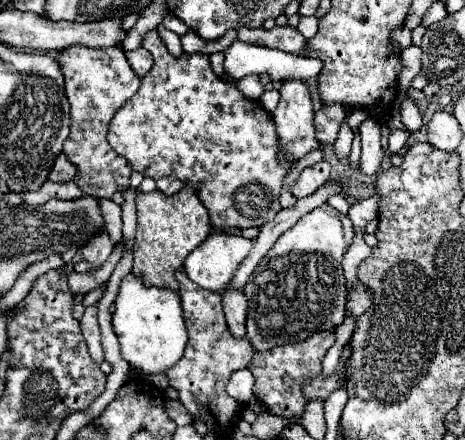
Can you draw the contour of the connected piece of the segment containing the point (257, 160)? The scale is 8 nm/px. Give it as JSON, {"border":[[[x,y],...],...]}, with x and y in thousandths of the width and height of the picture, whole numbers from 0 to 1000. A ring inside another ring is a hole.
{"border":[[[327,68],[327,73],[314,77],[305,105],[331,127],[331,150],[327,150],[327,159],[305,177],[305,195],[301,195],[297,214],[284,218],[284,223],[245,259],[245,268],[241,268],[241,277],[237,277],[237,295],[232,295],[232,323],[237,323],[237,332],[241,332],[258,355],[267,355],[267,359],[284,373],[284,382],[288,382],[292,391],[331,405],[335,418],[340,418],[340,432],[348,432],[348,436],[361,441],[361,445],[387,434],[400,420],[413,423],[413,427],[422,432],[426,450],[434,455],[434,464],[439,464],[443,477],[447,477],[452,514],[456,514],[460,527],[482,527],[482,523],[495,523],[495,518],[533,518],[533,514],[551,514],[551,509],[568,514],[576,500],[585,500],[585,491],[594,491],[594,482],[602,482],[598,445],[602,445],[606,409],[611,409],[615,391],[624,386],[624,382],[602,382],[602,373],[594,373],[594,295],[589,295],[589,282],[585,282],[585,264],[581,264],[559,236],[551,236],[551,232],[525,223],[520,209],[516,209],[508,195],[499,195],[499,191],[482,186],[477,177],[469,177],[469,173],[456,164],[452,127],[447,127],[447,123],[391,123],[387,132],[374,132],[374,127],[357,114],[357,105],[348,100],[348,91],[344,91],[344,82],[340,82],[335,68]]]}

